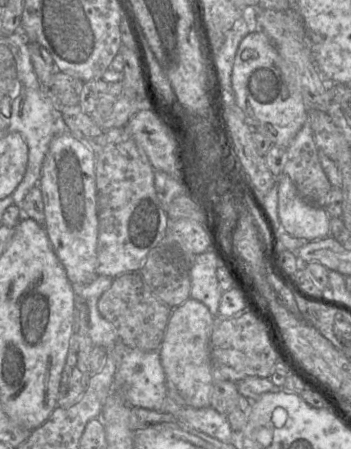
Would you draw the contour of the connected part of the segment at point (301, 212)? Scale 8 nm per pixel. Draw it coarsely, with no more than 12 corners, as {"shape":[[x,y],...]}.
{"shape":[[277,177],[278,216],[288,234],[329,236],[330,217]]}

